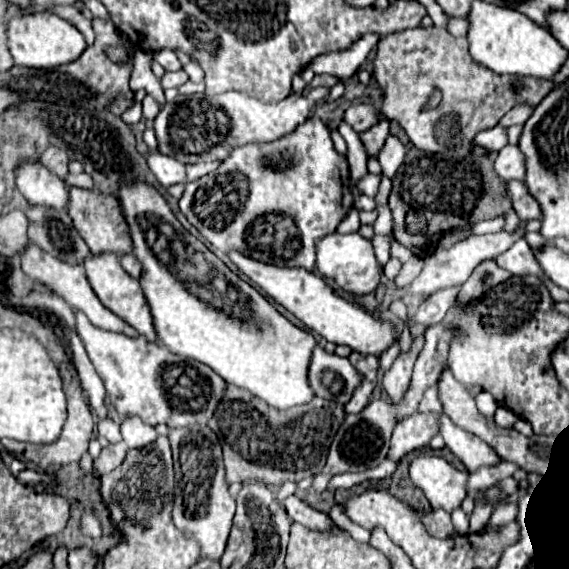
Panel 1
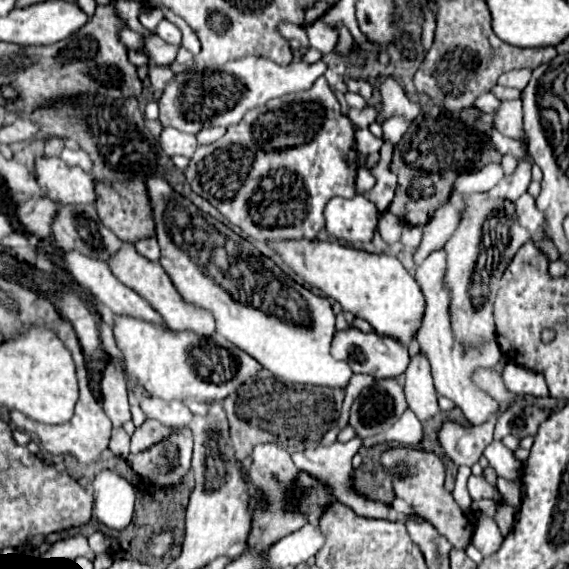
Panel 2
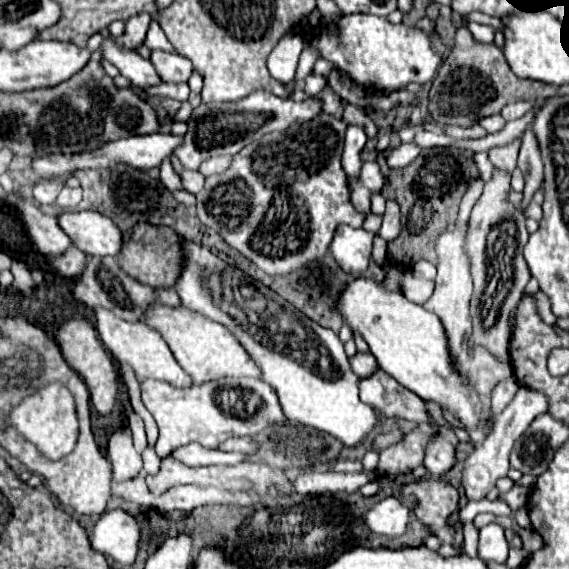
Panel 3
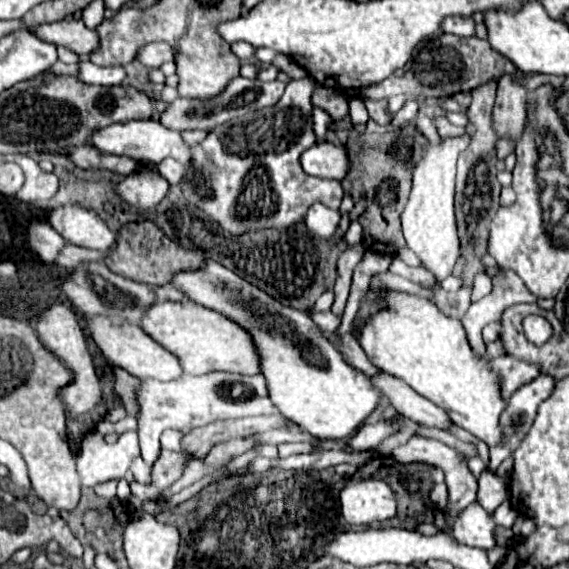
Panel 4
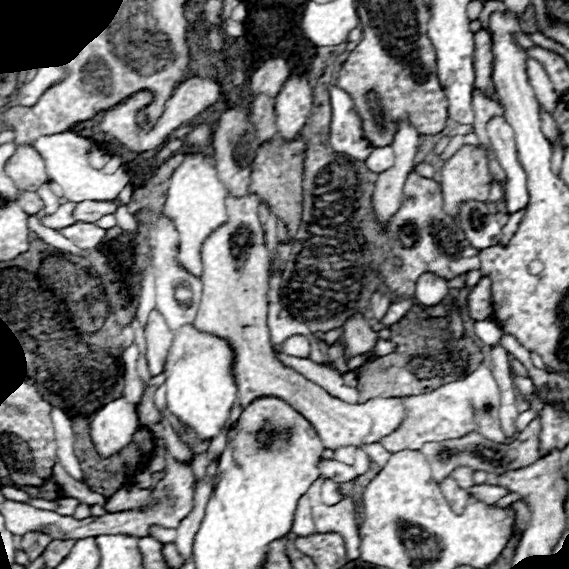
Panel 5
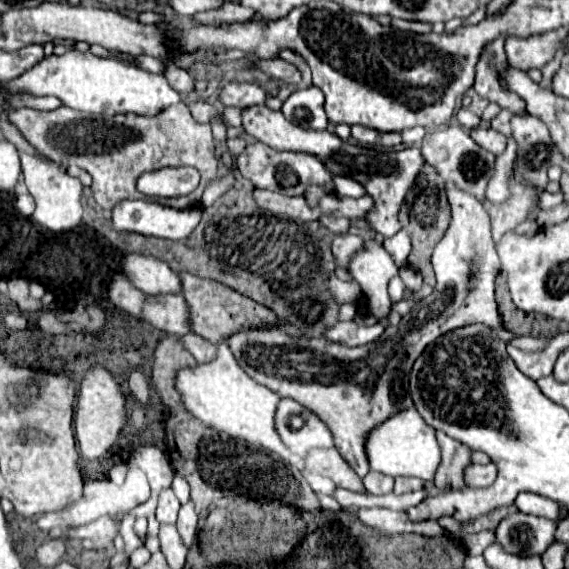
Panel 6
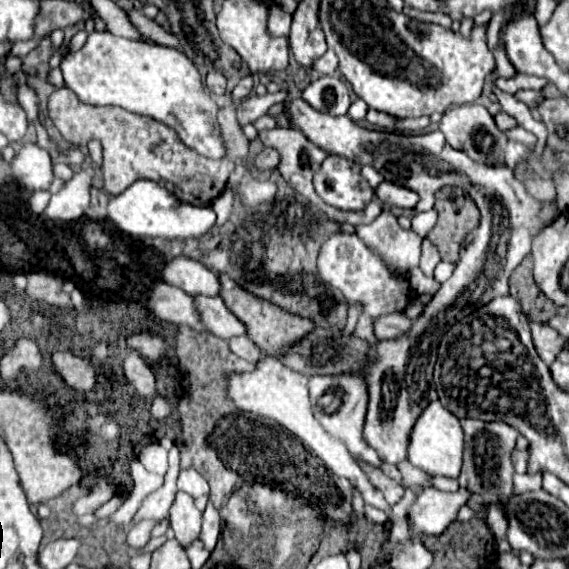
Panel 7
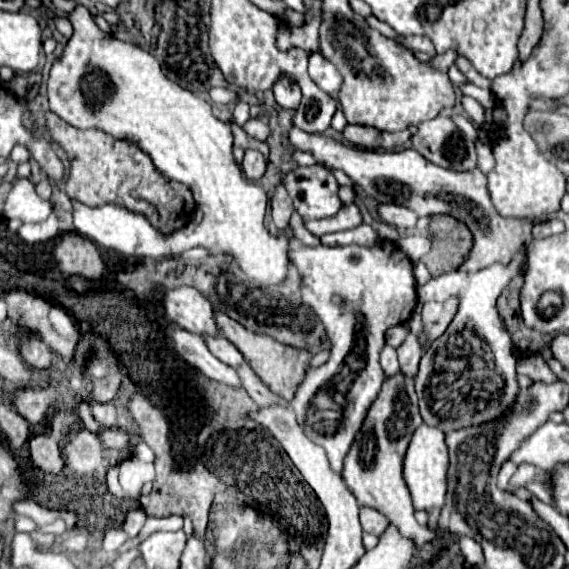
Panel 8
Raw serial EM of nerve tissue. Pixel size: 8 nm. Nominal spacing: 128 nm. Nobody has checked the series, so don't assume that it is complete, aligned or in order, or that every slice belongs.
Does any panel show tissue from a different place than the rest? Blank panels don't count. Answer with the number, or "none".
none

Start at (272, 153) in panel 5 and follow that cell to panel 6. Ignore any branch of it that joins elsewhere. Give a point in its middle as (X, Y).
(217, 311)

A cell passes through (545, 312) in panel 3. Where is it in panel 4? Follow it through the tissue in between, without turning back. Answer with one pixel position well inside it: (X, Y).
(509, 290)

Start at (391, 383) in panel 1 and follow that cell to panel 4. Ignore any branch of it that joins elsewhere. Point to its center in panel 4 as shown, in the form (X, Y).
(462, 486)

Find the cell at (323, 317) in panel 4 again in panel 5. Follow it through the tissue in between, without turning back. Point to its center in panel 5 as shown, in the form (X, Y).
(332, 381)

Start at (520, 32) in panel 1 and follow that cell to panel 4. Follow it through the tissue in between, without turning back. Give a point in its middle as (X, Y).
(537, 45)

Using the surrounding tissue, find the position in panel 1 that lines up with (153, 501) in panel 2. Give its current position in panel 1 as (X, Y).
(134, 529)

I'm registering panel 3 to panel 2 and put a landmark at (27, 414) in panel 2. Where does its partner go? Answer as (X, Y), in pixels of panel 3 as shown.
(34, 450)

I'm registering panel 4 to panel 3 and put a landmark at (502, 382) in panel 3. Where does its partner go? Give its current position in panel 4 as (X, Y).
(477, 357)

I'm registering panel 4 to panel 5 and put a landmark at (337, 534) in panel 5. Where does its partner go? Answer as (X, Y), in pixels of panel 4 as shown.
(528, 314)

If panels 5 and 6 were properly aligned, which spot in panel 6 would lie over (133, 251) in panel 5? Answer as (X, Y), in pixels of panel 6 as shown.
(223, 453)

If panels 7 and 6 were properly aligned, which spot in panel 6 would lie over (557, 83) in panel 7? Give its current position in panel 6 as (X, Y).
(538, 99)

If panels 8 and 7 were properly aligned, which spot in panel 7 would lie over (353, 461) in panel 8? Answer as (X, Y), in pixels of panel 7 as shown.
(374, 446)

